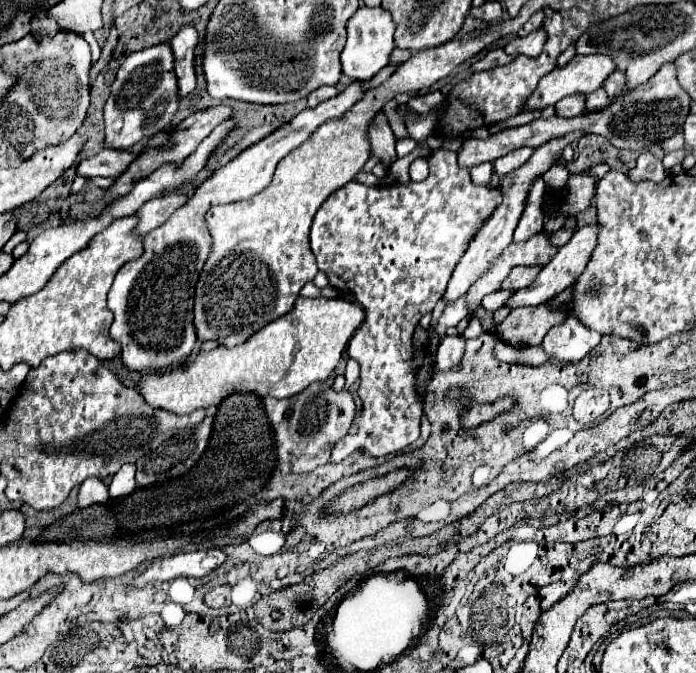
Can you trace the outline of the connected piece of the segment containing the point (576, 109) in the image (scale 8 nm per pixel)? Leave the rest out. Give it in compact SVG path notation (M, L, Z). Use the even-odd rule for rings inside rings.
M573 95L573 97L565 97L555 105L555 113L559 117L577 117L585 111L585 95Z

